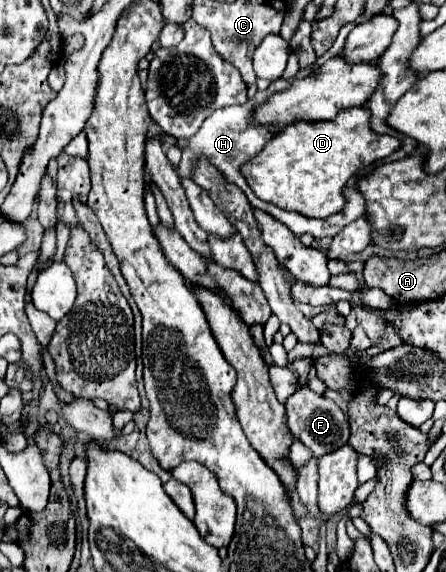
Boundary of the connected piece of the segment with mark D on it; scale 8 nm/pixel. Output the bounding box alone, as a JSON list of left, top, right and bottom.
[241,107,399,217]

